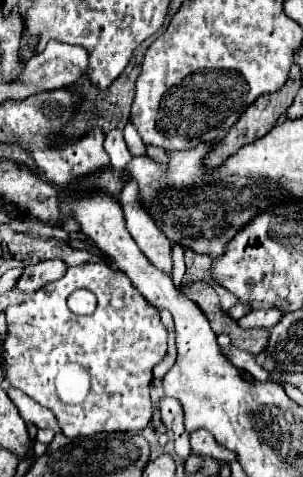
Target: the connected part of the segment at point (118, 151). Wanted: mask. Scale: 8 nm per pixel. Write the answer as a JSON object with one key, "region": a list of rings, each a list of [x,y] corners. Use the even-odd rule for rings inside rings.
{"region":[[[109,131],[105,135],[105,151],[111,157],[111,165],[115,171],[125,171],[125,165],[133,155],[129,155],[129,149],[125,147],[123,131]]]}

